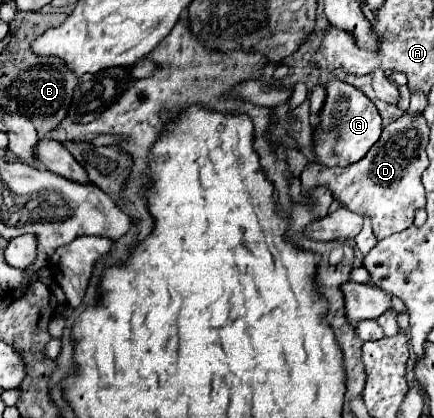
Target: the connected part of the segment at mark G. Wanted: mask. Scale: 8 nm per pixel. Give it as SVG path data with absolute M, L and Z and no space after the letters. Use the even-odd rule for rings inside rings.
M333 79L325 85L327 99L319 111L319 125L313 131L313 153L317 163L325 167L347 167L371 149L371 145L381 137L381 115L373 101L357 87Z

